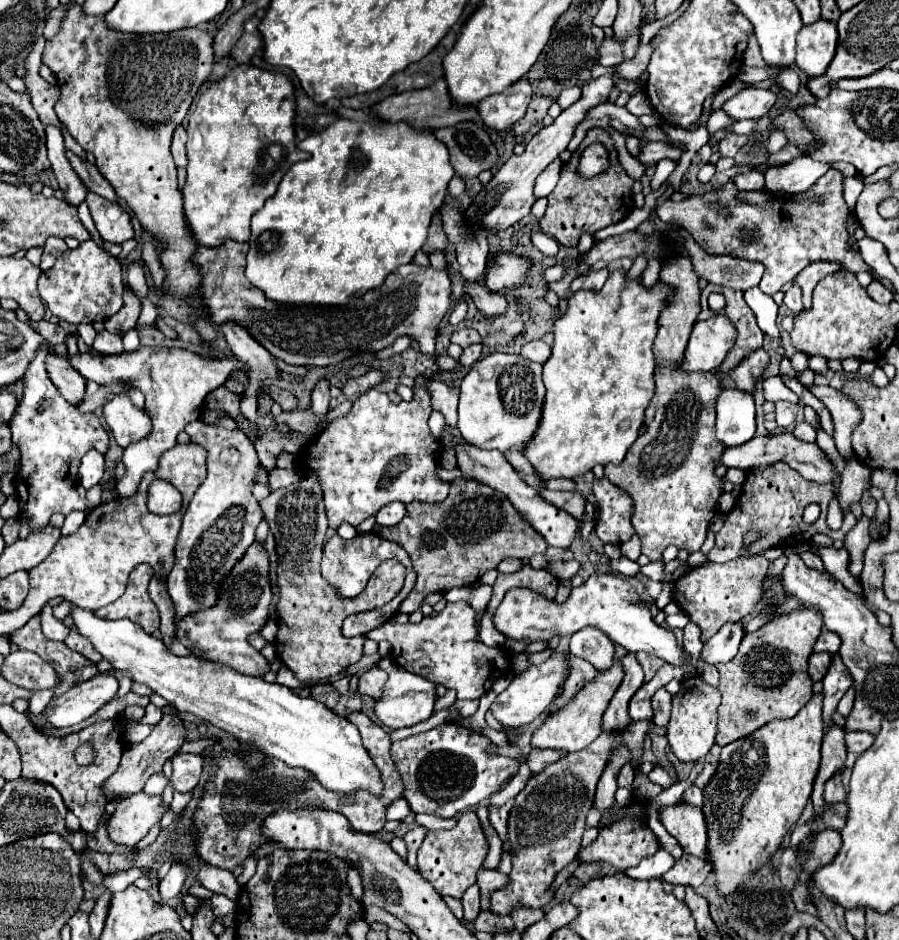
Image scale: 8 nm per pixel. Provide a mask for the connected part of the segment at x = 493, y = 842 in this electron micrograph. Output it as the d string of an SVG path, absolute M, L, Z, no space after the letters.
M484 829L484 834L489 844L489 850L482 867L496 869L503 851L503 842L494 829Z

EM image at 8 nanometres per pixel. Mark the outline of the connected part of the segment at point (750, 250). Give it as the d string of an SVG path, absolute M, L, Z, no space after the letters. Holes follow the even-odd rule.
M830 169L826 175L822 175L812 189L808 189L802 195L794 197L774 197L772 205L768 209L744 205L736 201L736 185L730 181L718 191L710 191L704 195L692 195L684 201L664 201L654 209L654 213L666 221L666 223L678 223L680 227L688 229L692 237L702 245L704 251L714 255L732 255L740 259L760 261L766 265L764 277L760 281L760 289L766 295L774 295L782 289L784 283L792 281L802 269L806 269L814 261L830 261L838 263L842 269L848 269L852 273L866 271L874 279L880 281L880 277L874 273L872 267L862 259L862 255L848 245L848 231L846 231L846 217L850 213L846 201L844 201L844 175L836 169ZM812 195L820 195L824 199L822 205L810 203L808 199ZM720 203L726 209L732 211L730 219L724 219L718 215L714 205Z

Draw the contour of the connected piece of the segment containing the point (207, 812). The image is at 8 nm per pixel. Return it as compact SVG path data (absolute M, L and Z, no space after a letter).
M350 713L348 719L360 727L360 735L364 739L364 747L368 749L368 753L372 755L374 763L378 765L382 779L384 779L384 793L382 797L372 797L366 791L360 793L352 793L352 795L338 795L332 793L328 789L324 789L320 783L316 783L312 779L310 773L306 773L304 769L294 769L288 767L284 761L274 761L268 759L266 761L266 769L262 771L254 771L250 773L246 769L246 763L242 761L242 753L238 751L224 751L222 747L210 747L204 749L202 753L212 755L216 769L212 773L210 783L206 785L206 793L202 797L202 801L198 803L198 811L194 815L196 819L196 827L200 831L200 839L198 839L198 853L200 857L210 863L216 865L220 869L228 869L232 871L236 865L242 865L242 861L258 847L262 845L266 839L258 833L262 821L278 811L278 809L300 809L300 807L320 807L320 809L332 809L332 811L340 811L342 815L348 817L350 825L358 831L364 833L380 833L384 823L386 823L386 807L394 801L402 797L402 779L390 759L390 735L376 723L372 723L364 713Z

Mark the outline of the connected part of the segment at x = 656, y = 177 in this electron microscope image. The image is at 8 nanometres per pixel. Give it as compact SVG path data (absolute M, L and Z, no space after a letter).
M664 158L660 160L656 165L655 173L652 177L651 181L651 188L652 191L656 191L659 187L665 183L668 179L668 176L676 168L676 162L670 159Z

